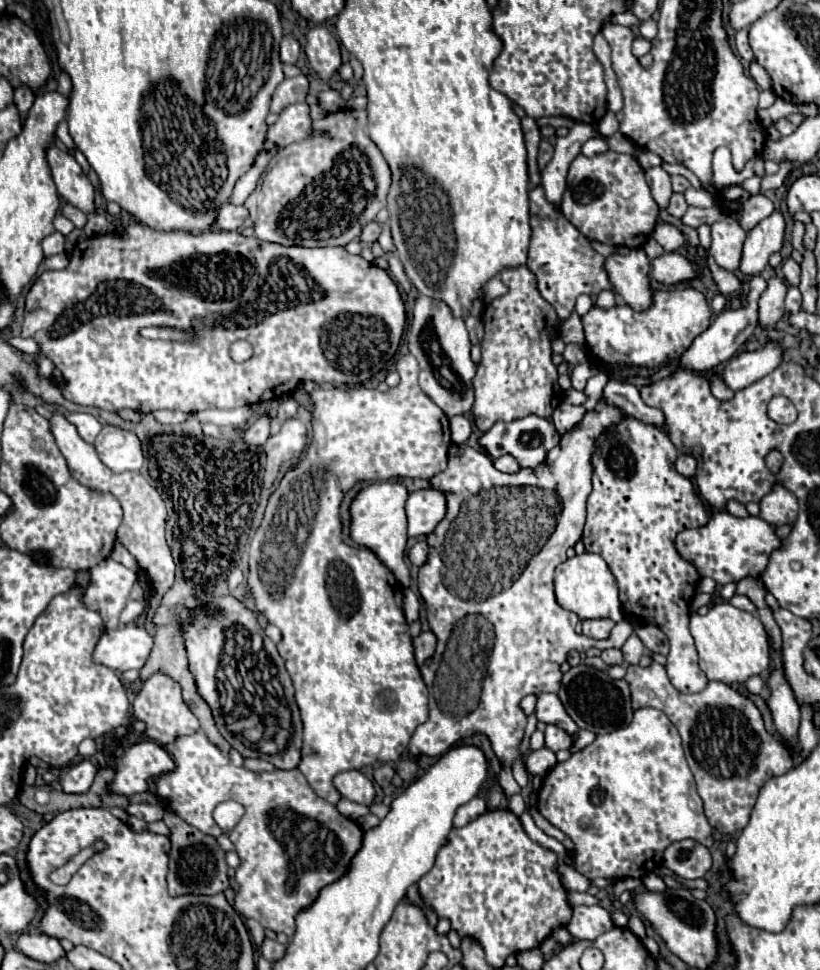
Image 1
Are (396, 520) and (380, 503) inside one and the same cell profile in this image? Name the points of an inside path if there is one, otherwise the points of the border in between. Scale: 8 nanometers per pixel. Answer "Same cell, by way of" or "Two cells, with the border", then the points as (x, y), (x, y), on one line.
Same cell, by way of (386, 513)

